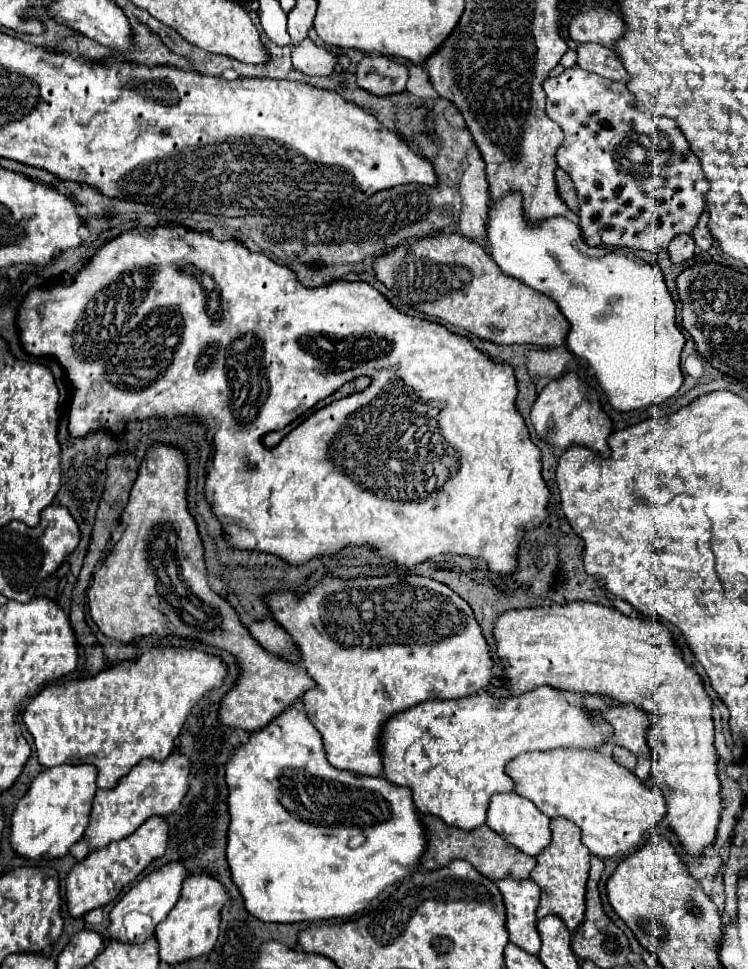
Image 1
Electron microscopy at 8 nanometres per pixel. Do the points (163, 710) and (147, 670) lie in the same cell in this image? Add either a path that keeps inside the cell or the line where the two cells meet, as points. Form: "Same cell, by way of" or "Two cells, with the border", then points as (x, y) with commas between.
Same cell, by way of (166, 703), (154, 680)

